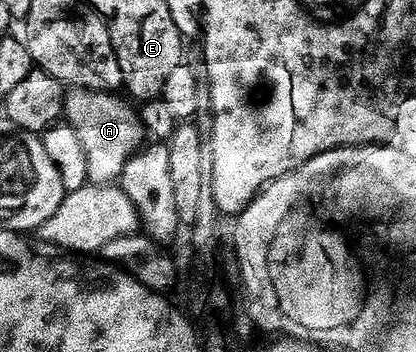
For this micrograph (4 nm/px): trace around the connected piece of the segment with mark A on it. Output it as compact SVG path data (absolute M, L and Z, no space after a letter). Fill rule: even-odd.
M66 79L61 85L59 116L74 136L83 144L87 156L87 176L93 184L113 184L121 177L123 164L130 154L150 137L140 113L140 103L126 92L99 90L77 79ZM145 138L145 139L144 139Z

